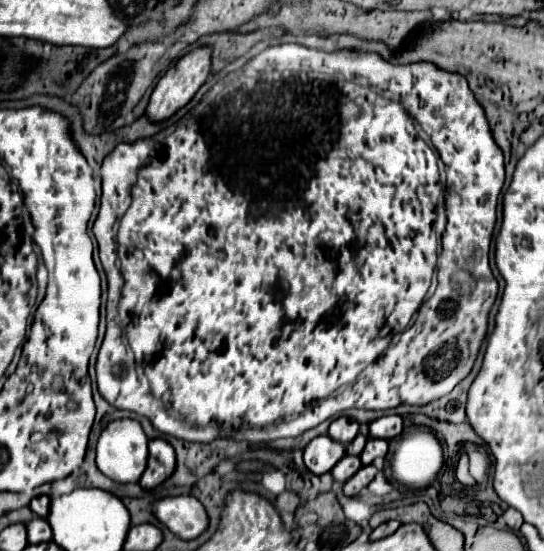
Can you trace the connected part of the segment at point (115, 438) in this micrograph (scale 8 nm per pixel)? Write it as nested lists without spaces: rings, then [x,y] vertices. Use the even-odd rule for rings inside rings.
[[[119,418],[109,422],[97,440],[97,468],[115,482],[139,482],[147,466],[147,442],[149,438],[137,420]]]

